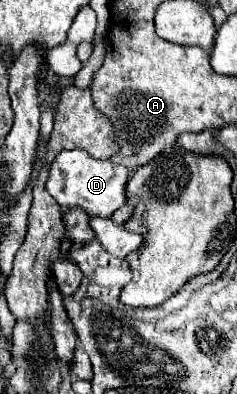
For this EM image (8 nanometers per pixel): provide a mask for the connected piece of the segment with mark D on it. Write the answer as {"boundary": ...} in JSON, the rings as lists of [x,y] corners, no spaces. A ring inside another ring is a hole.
{"boundary":[[[75,148],[65,150],[51,162],[47,192],[65,208],[83,208],[89,216],[111,218],[117,208],[127,202],[125,186],[129,180],[129,168],[123,164],[113,164],[111,160],[97,160],[87,150]]]}

